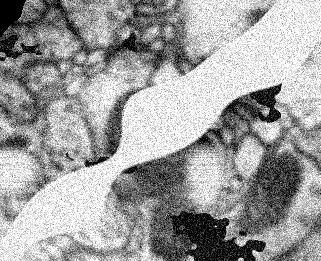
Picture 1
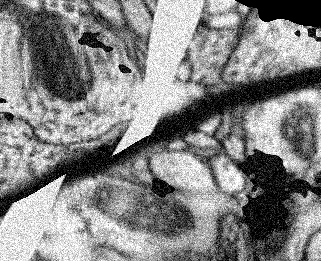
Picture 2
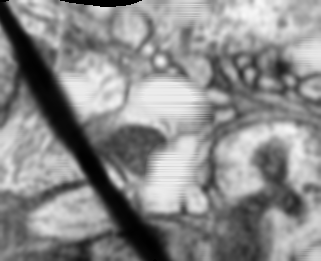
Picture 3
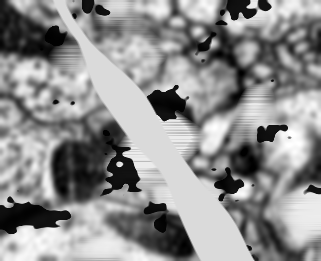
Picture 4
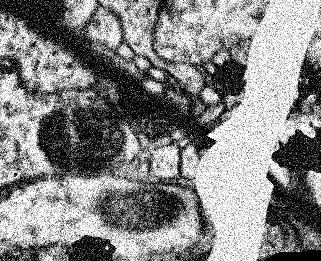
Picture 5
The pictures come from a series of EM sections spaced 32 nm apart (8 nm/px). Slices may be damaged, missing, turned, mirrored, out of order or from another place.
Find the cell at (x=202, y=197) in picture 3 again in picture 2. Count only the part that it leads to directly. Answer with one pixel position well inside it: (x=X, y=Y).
(x=230, y=178)

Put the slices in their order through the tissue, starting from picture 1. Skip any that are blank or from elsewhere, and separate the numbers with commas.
1, 4, 5, 3, 2

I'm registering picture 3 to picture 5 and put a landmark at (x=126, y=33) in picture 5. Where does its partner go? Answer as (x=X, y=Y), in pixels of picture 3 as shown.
(x=153, y=33)

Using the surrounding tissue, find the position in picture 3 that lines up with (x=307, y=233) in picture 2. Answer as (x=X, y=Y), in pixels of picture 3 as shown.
(x=286, y=256)

